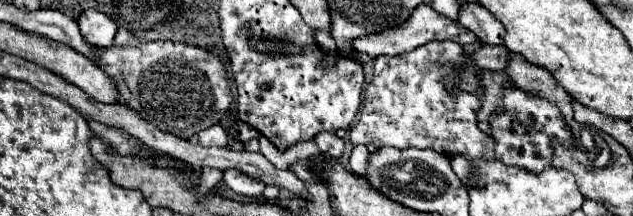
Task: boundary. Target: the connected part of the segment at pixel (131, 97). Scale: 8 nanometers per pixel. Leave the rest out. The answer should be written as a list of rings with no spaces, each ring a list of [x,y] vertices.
[[[153,41],[139,47],[97,47],[95,63],[117,81],[121,99],[129,107],[139,111],[161,131],[181,139],[189,139],[219,123],[223,113],[231,109],[231,91],[223,61],[191,45]]]

